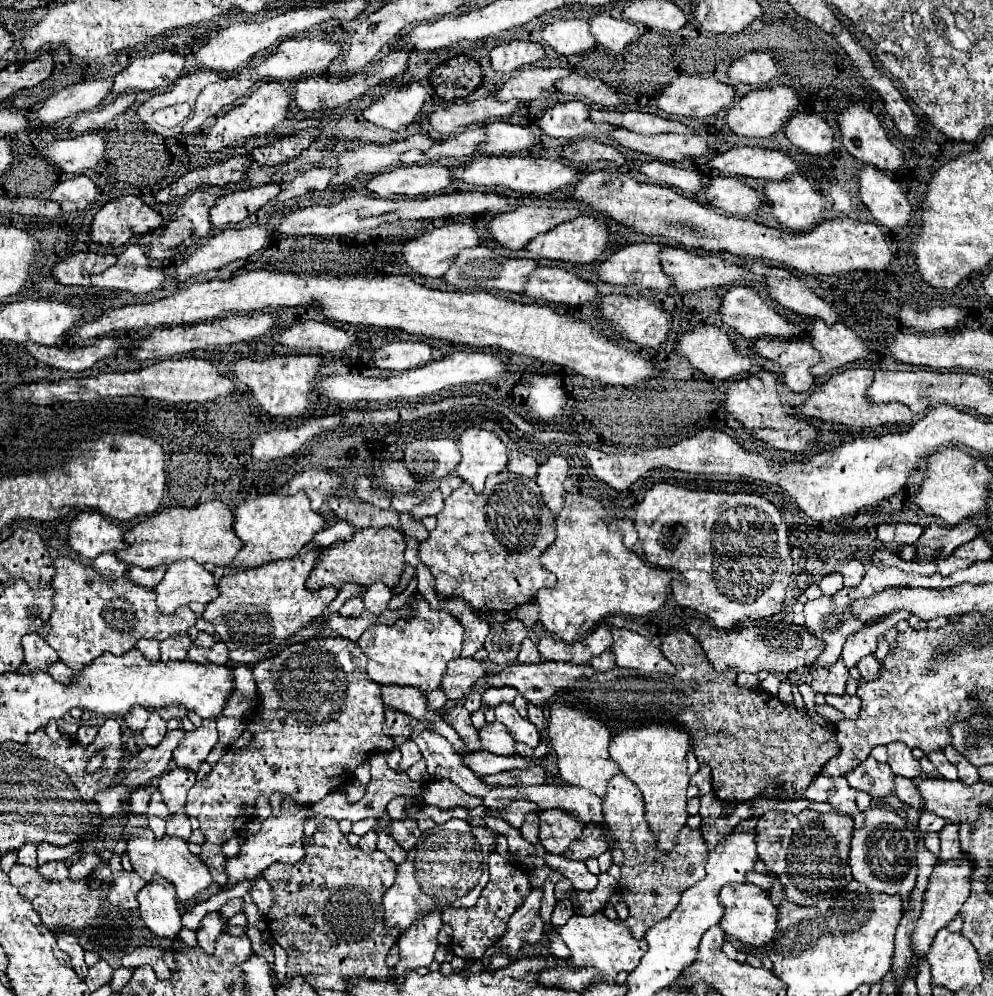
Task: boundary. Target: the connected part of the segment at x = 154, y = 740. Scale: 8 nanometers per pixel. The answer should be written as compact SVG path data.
M151 709L151 711L149 711L147 725L145 725L145 729L141 731L145 743L147 743L149 747L157 747L157 745L161 743L161 739L163 739L165 733L167 733L167 723L161 719L161 715L157 713L157 709Z

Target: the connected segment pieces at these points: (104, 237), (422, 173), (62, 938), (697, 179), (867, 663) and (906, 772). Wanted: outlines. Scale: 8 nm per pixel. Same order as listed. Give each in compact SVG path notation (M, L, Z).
M117 197L105 203L93 219L91 239L101 245L119 247L131 235L151 233L165 223L163 215L145 205L139 197Z
M413 165L401 167L383 175L377 175L365 183L365 187L379 197L421 197L445 191L453 183L449 169L443 165Z
M59 933L59 935L57 935L57 943L59 943L59 949L65 951L65 953L71 957L71 965L73 965L75 973L79 975L79 979L85 979L89 967L87 967L85 961L83 961L85 951L83 951L83 947L79 945L79 941L77 941L73 935L69 935L69 933Z
M649 161L641 165L641 173L647 175L651 183L667 185L683 193L699 193L703 189L703 177L697 171L691 169L681 169L669 163L661 161Z
M867 655L867 657L863 657L863 659L857 663L857 669L859 669L859 673L861 673L863 679L869 679L869 681L871 681L871 679L877 679L877 677L879 677L881 663L875 661L873 655Z
M889 743L887 749L889 749L889 761L887 763L895 775L901 775L907 779L921 775L921 765L911 755L911 749L905 743Z

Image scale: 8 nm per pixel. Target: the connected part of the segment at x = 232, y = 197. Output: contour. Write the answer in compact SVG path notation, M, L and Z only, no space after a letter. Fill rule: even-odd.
M267 183L261 187L251 187L219 197L217 205L211 209L211 225L217 229L233 227L247 215L255 213L267 201L271 201L281 191L281 185Z

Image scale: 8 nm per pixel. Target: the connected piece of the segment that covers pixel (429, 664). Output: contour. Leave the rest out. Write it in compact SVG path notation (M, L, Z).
M415 599L410 607L415 609L411 617L400 619L391 627L371 625L357 645L369 657L367 673L371 679L381 685L415 685L427 693L441 685L441 679L447 673L447 663L461 655L463 627L451 613L433 611L425 599Z

